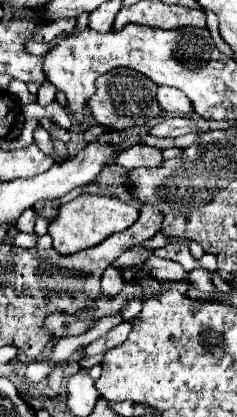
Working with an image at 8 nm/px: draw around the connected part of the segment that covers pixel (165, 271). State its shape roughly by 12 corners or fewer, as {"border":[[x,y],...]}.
{"border":[[150,256],[142,262],[158,282],[188,280],[186,270],[172,260]]}

